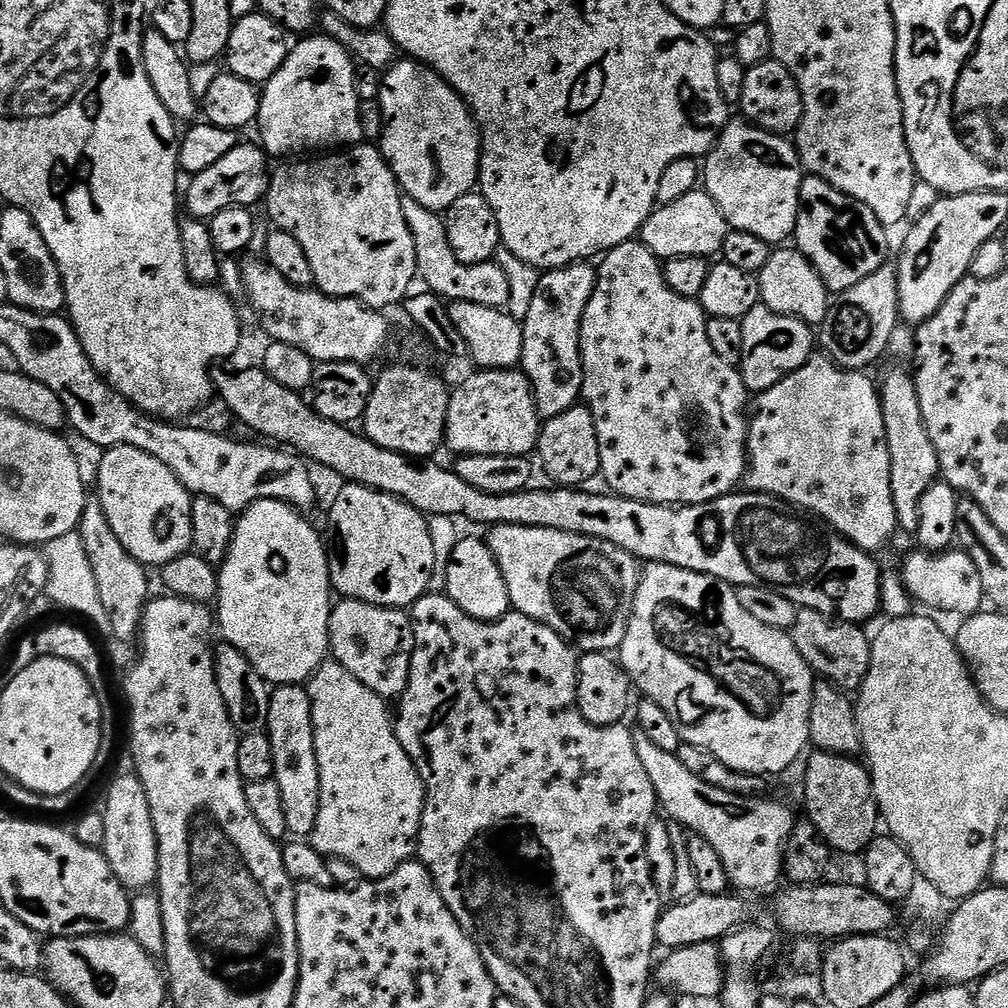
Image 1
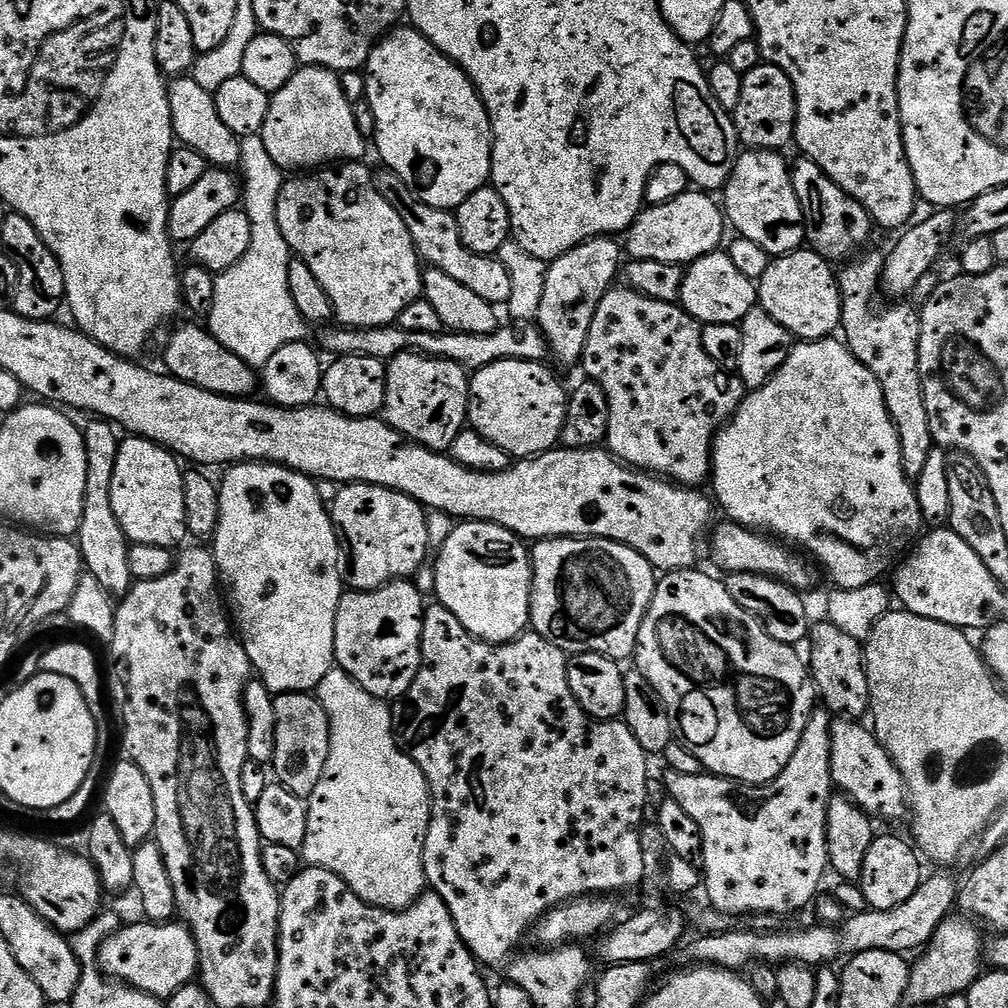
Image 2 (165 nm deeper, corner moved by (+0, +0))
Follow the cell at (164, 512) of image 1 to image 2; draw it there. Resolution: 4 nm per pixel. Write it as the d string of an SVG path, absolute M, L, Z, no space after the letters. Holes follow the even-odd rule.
M133 435L121 439L118 462L114 462L110 502L114 506L114 518L118 518L132 544L176 550L189 539L181 461L152 440Z

